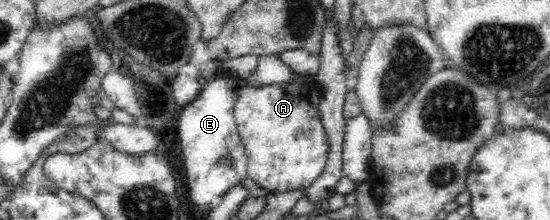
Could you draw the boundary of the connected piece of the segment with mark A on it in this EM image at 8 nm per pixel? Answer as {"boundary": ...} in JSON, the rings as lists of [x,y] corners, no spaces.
{"boundary":[[[297,79],[297,81],[287,81],[287,83],[269,84],[269,85],[245,85],[245,81],[239,87],[239,99],[234,107],[234,118],[236,119],[238,134],[240,135],[242,144],[244,145],[247,159],[248,159],[248,177],[253,179],[259,187],[268,189],[272,193],[289,193],[291,190],[305,190],[322,174],[329,161],[329,153],[331,151],[331,143],[325,122],[321,112],[321,101],[323,99],[323,92],[318,87],[315,79]]]}

